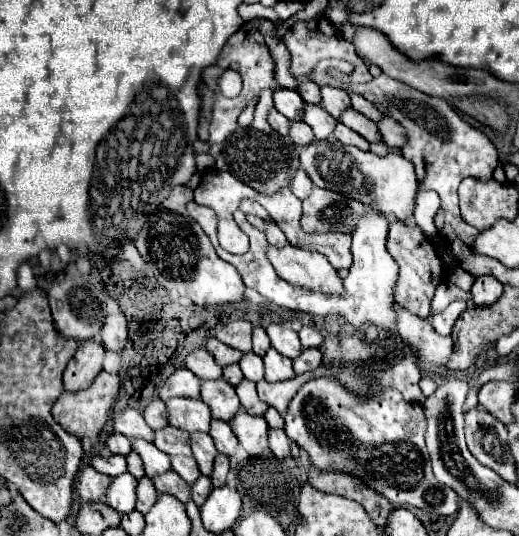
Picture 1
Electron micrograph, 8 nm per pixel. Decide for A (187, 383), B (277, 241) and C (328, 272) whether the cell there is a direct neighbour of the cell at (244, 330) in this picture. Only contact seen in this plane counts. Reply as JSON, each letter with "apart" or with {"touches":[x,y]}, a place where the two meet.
{"A":"apart","B":"apart","C":"apart"}

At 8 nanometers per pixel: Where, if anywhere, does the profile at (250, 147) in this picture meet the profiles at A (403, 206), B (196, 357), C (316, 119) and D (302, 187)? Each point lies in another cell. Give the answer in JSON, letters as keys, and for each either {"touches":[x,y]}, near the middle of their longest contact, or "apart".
{"A":{"touches":[299,157]},"B":"apart","C":"apart","D":{"touches":[293,176]}}

